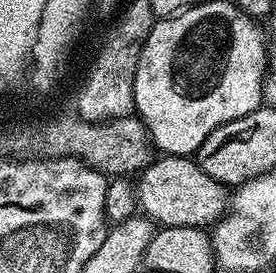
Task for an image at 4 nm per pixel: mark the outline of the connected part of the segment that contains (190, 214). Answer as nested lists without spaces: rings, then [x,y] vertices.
[[[161,155],[140,174],[137,197],[141,200],[144,216],[158,226],[196,225],[209,227],[221,220],[231,205],[226,186],[221,185],[207,171],[203,171],[189,155]]]

